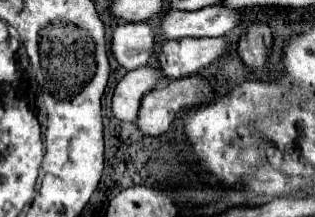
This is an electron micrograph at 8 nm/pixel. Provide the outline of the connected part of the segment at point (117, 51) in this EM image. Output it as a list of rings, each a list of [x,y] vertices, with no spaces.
[[[124,23],[114,27],[112,53],[128,71],[146,65],[154,53],[156,35],[148,23]]]

